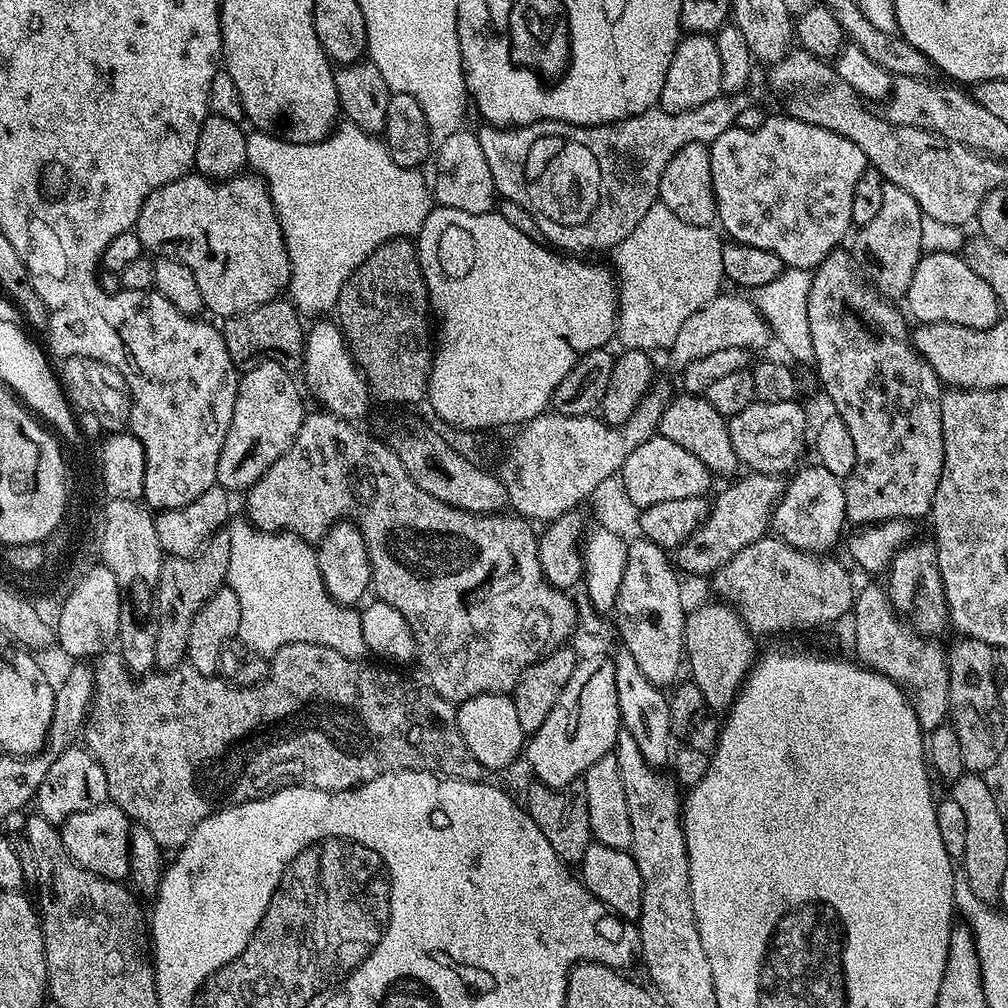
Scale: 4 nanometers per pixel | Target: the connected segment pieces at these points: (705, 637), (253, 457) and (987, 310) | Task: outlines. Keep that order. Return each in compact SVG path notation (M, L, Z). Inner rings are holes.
M704 604L687 613L684 618L684 655L686 668L692 671L691 683L702 690L705 705L713 713L724 714L736 701L740 687L745 684L752 665L758 659L756 644L740 615L730 604Z
M262 362L241 375L238 398L234 402L234 418L230 422L226 442L222 442L222 454L218 456L216 484L219 487L228 489L232 494L253 488L258 478L262 478L262 474L266 474L266 470L270 470L270 466L274 466L274 462L278 462L278 458L282 458L282 454L290 450L294 438L298 438L298 430L306 415L304 400L300 397L301 385L298 380L296 385L296 380L297 377L278 366L278 362Z
M929 252L927 254L921 255L920 261L918 262L918 266L914 270L914 278L910 282L910 290L908 291L907 297L906 297L906 305L908 304L907 311L910 313L912 311L912 316L914 319L916 319L916 322L919 322L920 324L953 324L954 326L966 326L967 328L973 328L973 330L986 330L990 326L994 326L997 322L997 320L1001 319L1002 313L1000 310L1000 303L994 298L994 290L990 286L986 286L986 282L982 282L982 278L978 278L978 274L974 274L974 270L970 270L970 266L964 261L963 255L957 254L955 252Z

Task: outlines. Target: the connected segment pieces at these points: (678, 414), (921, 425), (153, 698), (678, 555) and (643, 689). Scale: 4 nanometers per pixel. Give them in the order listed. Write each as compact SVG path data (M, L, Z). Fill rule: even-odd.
M680 394L677 400L669 399L664 405L658 432L670 438L670 442L678 442L682 450L690 450L690 454L694 454L694 458L698 458L698 462L702 462L702 466L706 466L713 477L732 478L737 475L738 461L730 442L728 420L712 408L703 395Z
M837 250L832 252L821 262L819 266L812 272L812 281L810 282L810 298L806 302L806 318L810 318L810 338L814 338L814 354L811 359L816 363L816 372L820 375L820 384L824 387L824 392L828 395L828 400L832 403L831 411L835 415L842 418L842 422L846 422L846 430L850 430L850 438L854 438L854 468L850 470L848 476L843 477L842 483L844 486L844 497L846 498L846 514L848 515L847 523L852 526L867 526L869 524L881 524L887 520L910 520L913 522L919 521L919 516L927 517L932 511L932 499L934 494L938 490L938 482L942 478L942 466L944 465L944 435L942 434L942 385L940 379L934 374L932 367L921 358L920 355L916 352L915 348L912 347L909 336L910 328L909 325L904 325L904 316L905 313L899 312L897 305L893 301L887 300L885 296L877 294L875 291L866 289L860 285L860 280L858 277L857 269L854 267L853 261L850 259L849 253L844 250Z
M290 642L271 653L268 675L259 684L237 686L220 680L219 675L198 674L198 670L194 670L194 666L187 662L179 664L177 668L153 670L148 675L137 678L124 665L119 651L109 650L94 664L96 692L92 696L92 707L88 709L88 721L84 723L82 740L92 757L104 767L109 801L118 805L128 815L129 821L150 830L150 834L154 834L156 841L165 850L179 849L207 816L213 816L220 809L231 808L233 804L245 804L248 800L262 800L283 788L303 786L320 788L324 792L344 792L347 788L355 788L374 778L385 776L388 772L430 772L441 778L479 781L481 766L474 754L470 754L466 742L462 742L462 734L456 721L456 708L452 703L441 698L431 686L419 688L414 681L407 680L396 672L387 672L384 668L364 663L363 659L346 658L338 654L338 650L330 650L330 646L314 642Z
M749 471L748 476L741 475L733 479L711 501L708 517L686 538L674 552L674 564L677 569L685 568L696 576L711 577L721 565L734 558L738 550L746 550L750 542L758 542L769 531L772 512L780 495L784 493L785 481L780 476L767 476L765 472Z
M619 647L613 655L615 662L615 689L618 691L618 708L623 729L634 737L638 750L649 765L655 768L665 767L671 759L672 735L670 732L670 712L668 696L639 669L630 652Z

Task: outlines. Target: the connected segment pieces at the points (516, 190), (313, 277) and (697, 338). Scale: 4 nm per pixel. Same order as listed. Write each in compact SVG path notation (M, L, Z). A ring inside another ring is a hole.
M721 94L710 102L702 102L702 106L694 110L678 114L653 106L642 114L628 116L613 124L564 124L560 120L540 120L536 124L514 128L484 126L476 132L476 137L478 146L482 146L482 154L486 154L497 193L503 199L518 202L522 210L530 213L549 245L568 254L600 252L603 248L615 249L630 230L642 222L646 210L658 203L662 170L666 170L670 158L674 158L682 146L711 146L718 134L726 134L726 130L734 127L738 114L749 108L750 100L746 97L744 94Z
M347 120L341 121L332 134L325 140L319 140L313 144L295 144L289 140L282 140L278 136L272 135L271 132L261 132L259 130L249 131L246 135L246 154L248 155L247 167L253 173L259 175L268 187L268 193L274 204L274 210L278 214L278 222L282 226L282 234L286 242L286 250L290 258L290 266L292 273L290 274L290 282L288 283L286 292L293 304L296 305L301 317L316 316L312 318L320 318L323 312L331 313L338 302L338 294L342 290L342 286L350 278L350 274L354 274L354 270L358 270L358 266L362 266L362 262L370 256L380 245L384 245L386 241L410 238L420 231L422 222L426 220L434 207L434 196L431 191L429 181L421 175L422 172L413 168L402 168L398 166L392 158L390 158L387 145L373 133L366 132L358 126Z
M721 294L715 296L702 310L690 314L686 322L682 322L682 330L678 330L676 343L670 349L672 360L677 364L677 369L684 369L690 362L698 362L698 358L706 358L706 354L714 354L714 350L726 350L727 348L764 348L770 344L770 329L768 323L762 318L762 314L756 309L755 303L748 300L747 295L727 296Z

